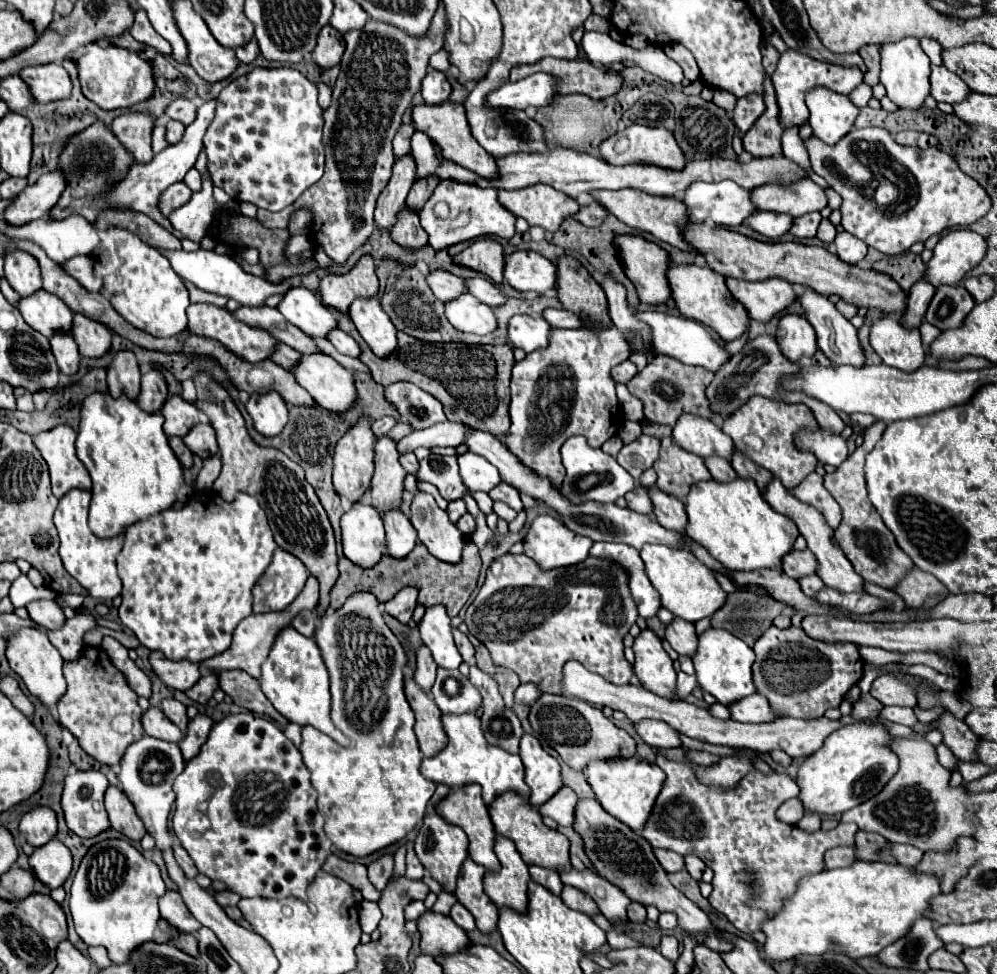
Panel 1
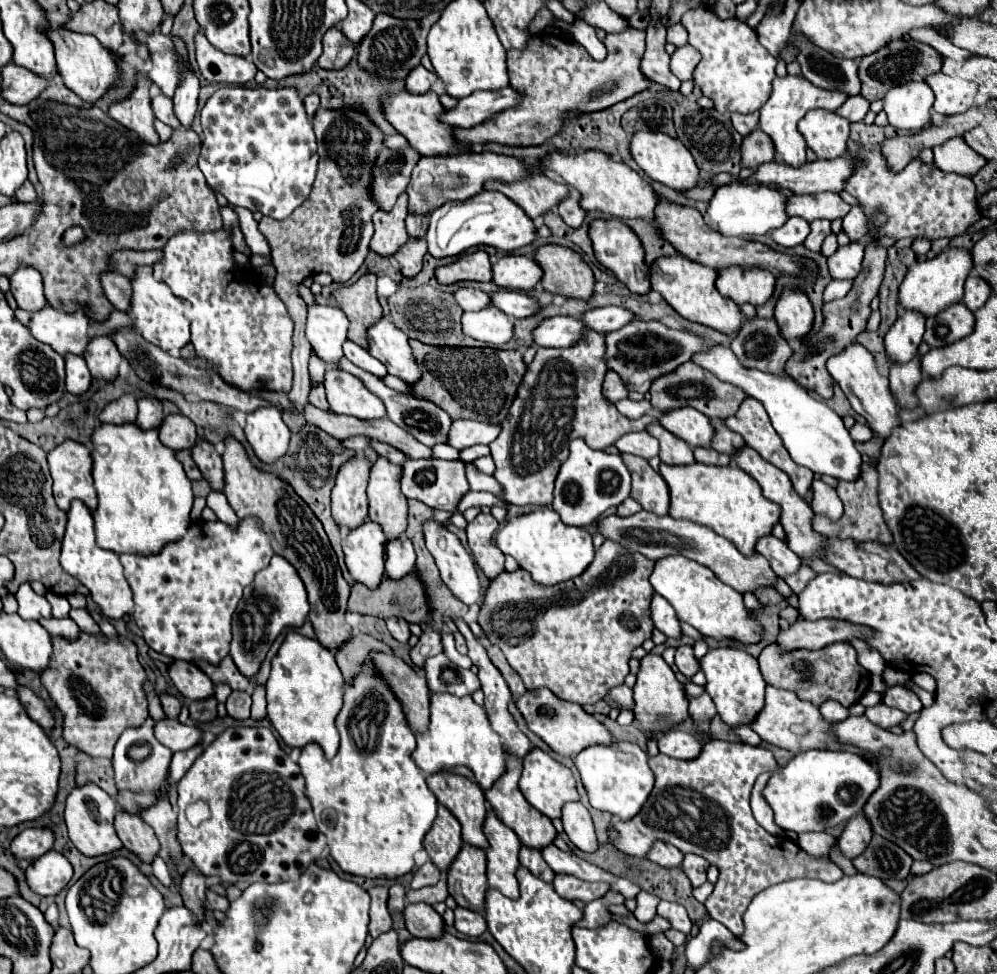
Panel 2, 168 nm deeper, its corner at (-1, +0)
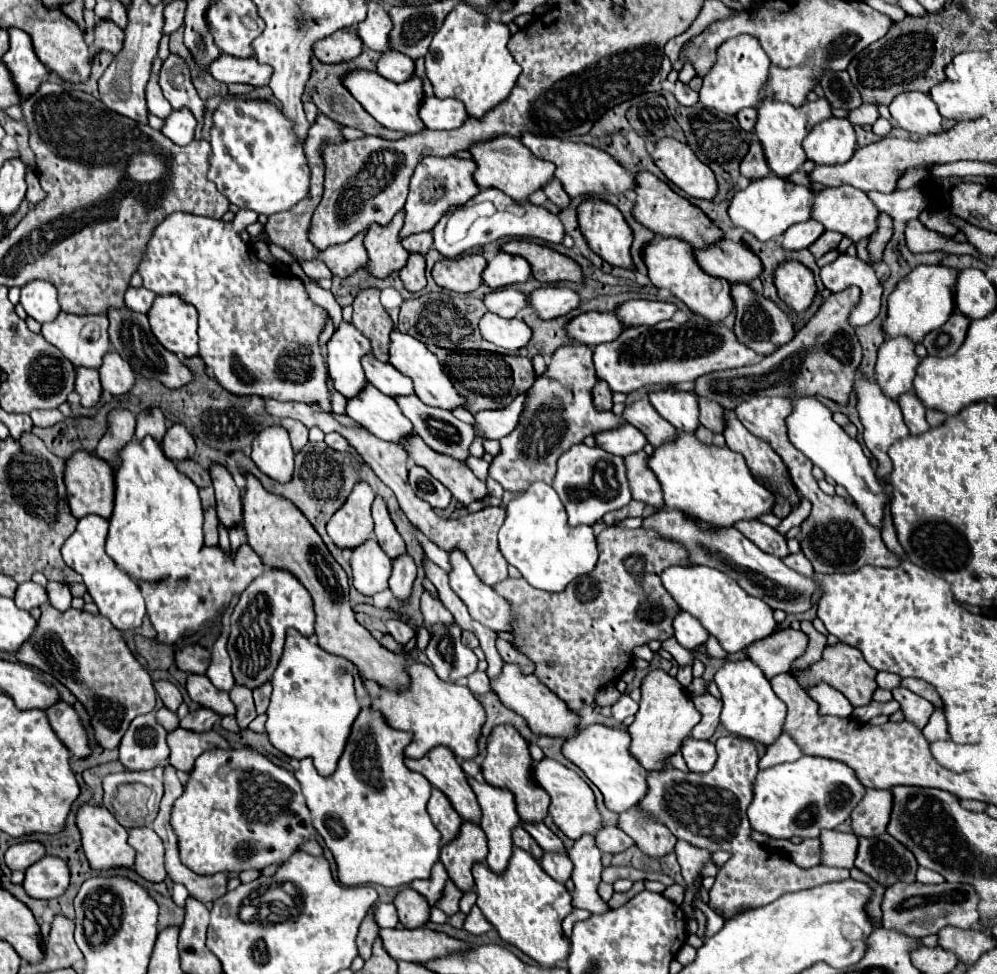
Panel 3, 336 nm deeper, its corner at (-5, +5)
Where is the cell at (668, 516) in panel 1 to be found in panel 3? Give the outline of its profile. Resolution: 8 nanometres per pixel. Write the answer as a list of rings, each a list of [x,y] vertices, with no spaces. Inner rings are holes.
[[[644,451],[632,453],[624,457],[626,461],[626,477],[630,481],[632,499],[642,501],[650,507],[662,507],[662,489],[660,483],[654,481],[654,473],[648,469],[648,455]]]

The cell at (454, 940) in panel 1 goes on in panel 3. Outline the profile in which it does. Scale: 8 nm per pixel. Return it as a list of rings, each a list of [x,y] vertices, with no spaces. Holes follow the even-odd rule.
[[[406,887],[402,889],[396,899],[394,899],[394,905],[400,913],[400,923],[408,929],[416,929],[416,927],[422,927],[424,923],[428,923],[428,917],[430,917],[430,905],[428,901],[416,893],[414,889]]]

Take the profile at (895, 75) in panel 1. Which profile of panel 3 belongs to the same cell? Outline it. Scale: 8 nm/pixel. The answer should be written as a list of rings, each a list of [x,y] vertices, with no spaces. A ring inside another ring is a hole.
[[[900,93],[890,103],[890,113],[900,129],[914,135],[938,135],[946,131],[942,117],[928,93]]]

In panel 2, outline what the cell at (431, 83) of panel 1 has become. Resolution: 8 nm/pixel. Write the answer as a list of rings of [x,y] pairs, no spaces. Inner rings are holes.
[[[416,66],[406,78],[406,88],[414,94],[426,94],[426,90],[430,90],[436,80],[438,76],[434,72],[428,72],[424,66]]]

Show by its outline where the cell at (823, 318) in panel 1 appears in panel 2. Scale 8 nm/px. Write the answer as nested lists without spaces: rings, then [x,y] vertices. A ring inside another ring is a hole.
[[[852,342],[850,348],[842,348],[838,354],[830,356],[828,362],[826,362],[826,368],[828,368],[830,376],[840,384],[844,394],[848,396],[852,408],[870,422],[870,428],[872,428],[874,434],[886,438],[890,434],[890,430],[900,424],[900,420],[896,418],[898,406],[896,406],[896,400],[890,394],[888,378],[880,376],[880,372],[876,370],[874,356],[862,344]]]

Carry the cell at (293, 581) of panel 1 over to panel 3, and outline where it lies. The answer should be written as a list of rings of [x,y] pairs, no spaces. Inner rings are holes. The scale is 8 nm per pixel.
[[[264,569],[264,573],[246,587],[230,621],[228,655],[232,659],[232,675],[236,685],[244,685],[248,689],[256,689],[272,679],[282,657],[288,627],[294,627],[304,637],[314,635],[314,609],[310,595],[296,577],[280,569]]]

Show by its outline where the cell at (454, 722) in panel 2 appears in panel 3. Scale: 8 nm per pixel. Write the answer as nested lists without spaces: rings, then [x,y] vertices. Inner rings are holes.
[[[412,661],[406,673],[410,677],[410,685],[406,687],[406,691],[390,691],[376,681],[366,681],[360,675],[370,697],[370,707],[374,711],[380,711],[390,727],[400,731],[412,731],[414,737],[412,743],[404,749],[404,755],[420,759],[432,747],[446,745],[456,753],[458,759],[474,759],[478,755],[480,729],[486,721],[486,713],[480,701],[472,695],[468,687],[456,685],[452,681],[442,681],[440,677],[436,677],[432,667],[426,667],[422,663]]]

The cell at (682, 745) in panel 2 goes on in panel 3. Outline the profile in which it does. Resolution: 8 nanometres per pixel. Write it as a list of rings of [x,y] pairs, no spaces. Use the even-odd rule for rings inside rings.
[[[688,737],[682,743],[682,757],[684,757],[684,761],[686,761],[690,771],[708,773],[714,767],[714,763],[718,759],[718,753],[716,753],[714,743],[710,743],[710,741],[696,741],[696,739]]]

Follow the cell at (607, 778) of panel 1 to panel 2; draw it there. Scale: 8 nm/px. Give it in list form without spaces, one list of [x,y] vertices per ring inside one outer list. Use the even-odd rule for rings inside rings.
[[[614,742],[612,746],[590,746],[574,758],[582,784],[588,792],[590,804],[598,810],[610,812],[620,820],[630,820],[644,806],[654,788],[654,772],[648,766],[646,752],[630,742]]]

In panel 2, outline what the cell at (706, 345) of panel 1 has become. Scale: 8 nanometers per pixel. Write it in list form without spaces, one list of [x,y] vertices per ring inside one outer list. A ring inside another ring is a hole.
[[[708,342],[706,350],[692,354],[692,362],[706,368],[720,380],[742,388],[748,396],[760,400],[770,416],[770,422],[784,440],[784,446],[796,464],[806,466],[816,474],[828,474],[832,478],[842,478],[842,480],[858,478],[862,456],[854,448],[854,440],[846,430],[842,418],[834,410],[830,410],[824,402],[814,400],[806,392],[806,388],[798,386],[792,378],[780,378],[760,370],[748,370],[738,362],[738,358],[728,346],[716,342]]]

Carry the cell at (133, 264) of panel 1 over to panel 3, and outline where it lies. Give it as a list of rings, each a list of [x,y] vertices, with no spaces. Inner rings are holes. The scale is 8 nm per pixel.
[[[158,295],[148,311],[156,339],[172,353],[182,357],[198,355],[198,313],[176,295]]]

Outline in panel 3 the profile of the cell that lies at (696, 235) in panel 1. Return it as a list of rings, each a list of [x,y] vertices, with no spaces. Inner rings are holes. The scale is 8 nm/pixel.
[[[638,171],[638,175],[634,179],[636,179],[636,189],[634,189],[636,199],[634,199],[632,215],[638,223],[648,227],[652,233],[662,235],[662,237],[678,237],[678,239],[690,243],[692,247],[706,247],[706,245],[722,239],[722,231],[716,225],[712,225],[712,221],[702,213],[702,209],[692,205],[682,195],[674,193],[656,175],[652,175],[648,171]]]

